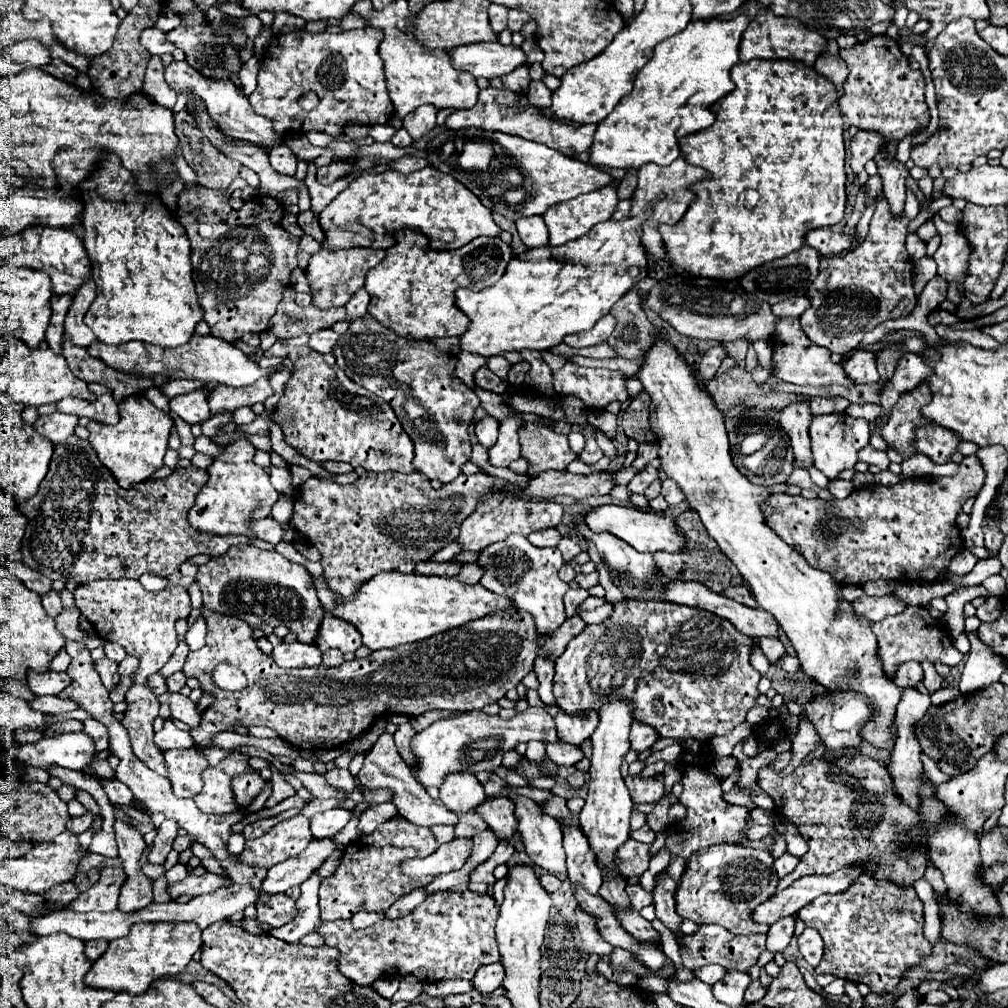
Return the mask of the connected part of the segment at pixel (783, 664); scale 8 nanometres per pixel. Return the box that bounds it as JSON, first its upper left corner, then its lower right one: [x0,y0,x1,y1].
[775,655,801,673]

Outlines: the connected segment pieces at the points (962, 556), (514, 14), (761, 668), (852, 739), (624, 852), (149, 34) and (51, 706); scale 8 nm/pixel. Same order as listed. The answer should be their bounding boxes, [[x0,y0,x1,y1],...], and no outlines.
[[947,549,977,577],[509,9,533,31],[751,641,771,675],[805,693,871,751],[617,839,649,879],[141,27,175,55],[29,697,79,713]]

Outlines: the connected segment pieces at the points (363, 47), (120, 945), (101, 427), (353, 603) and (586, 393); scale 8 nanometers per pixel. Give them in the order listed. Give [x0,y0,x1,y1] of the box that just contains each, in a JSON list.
[[249,27,393,137],[85,923,201,995],[89,395,173,489],[331,571,513,651],[553,361,629,409]]

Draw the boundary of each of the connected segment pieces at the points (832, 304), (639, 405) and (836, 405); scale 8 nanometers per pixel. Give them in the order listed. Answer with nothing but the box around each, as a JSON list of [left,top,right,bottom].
[[801,197,917,353],[623,391,655,443],[811,397,849,415]]

